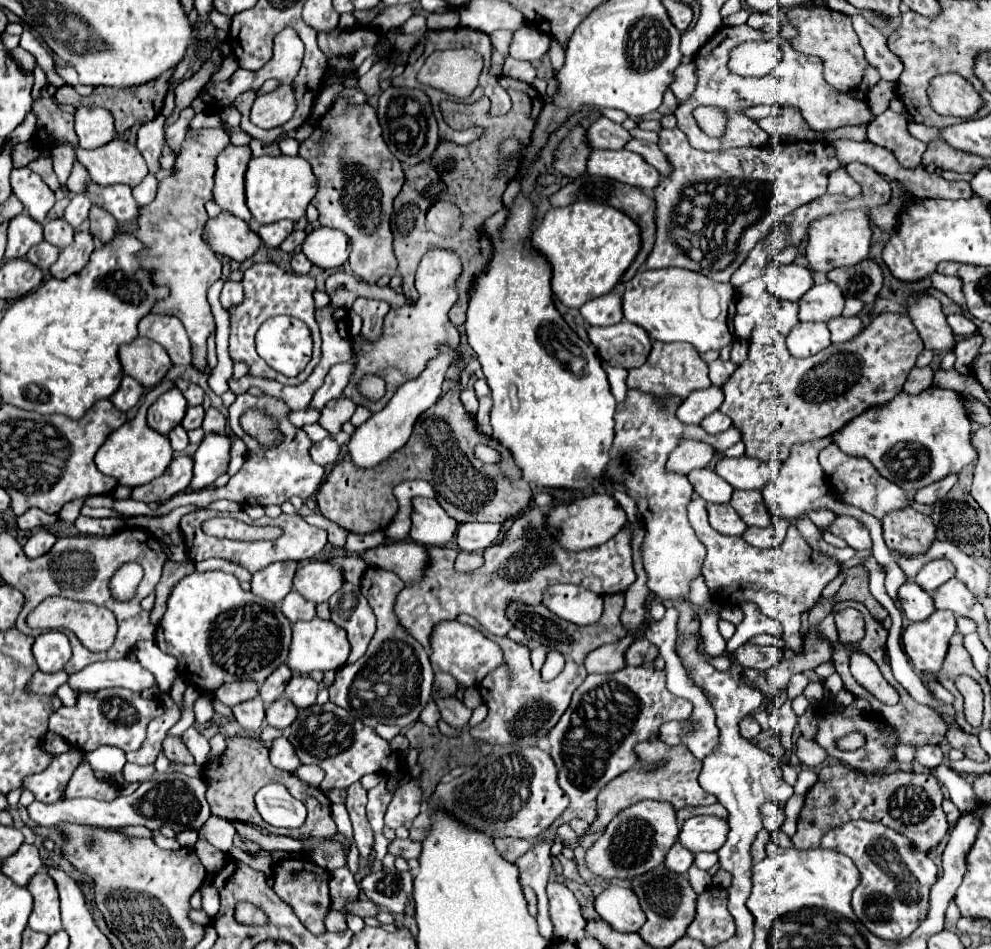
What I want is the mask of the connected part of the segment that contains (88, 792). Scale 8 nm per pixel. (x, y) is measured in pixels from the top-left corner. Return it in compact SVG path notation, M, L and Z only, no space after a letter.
M83 756L79 762L79 768L71 776L71 782L67 784L67 796L65 798L97 798L97 800L111 800L117 796L115 784L101 782L93 776L91 766L87 764L87 758Z

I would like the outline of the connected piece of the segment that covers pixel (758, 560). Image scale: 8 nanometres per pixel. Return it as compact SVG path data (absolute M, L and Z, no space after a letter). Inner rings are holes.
M693 498L693 502L687 506L687 512L689 512L691 528L695 530L697 538L701 540L701 544L707 548L707 556L705 556L701 572L705 576L705 582L707 582L709 590L717 592L719 604L721 606L735 606L735 604L739 604L743 600L755 602L763 614L775 618L783 626L782 640L785 643L785 648L793 650L795 654L801 654L803 652L803 636L799 634L801 614L807 612L819 600L823 588L839 574L839 562L835 562L833 558L829 560L821 552L813 552L811 546L805 542L805 538L799 534L799 530L793 524L789 526L787 538L785 538L785 542L781 546L769 548L769 550L761 550L761 548L755 548L755 546L747 544L741 536L723 536L717 530L713 530L709 526L709 520L707 520L705 502L701 498Z

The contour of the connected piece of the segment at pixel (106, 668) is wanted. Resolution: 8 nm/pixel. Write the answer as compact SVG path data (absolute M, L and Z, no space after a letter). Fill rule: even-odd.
M129 658L113 660L113 662L105 660L85 666L85 670L79 670L77 674L71 674L69 686L77 694L81 692L93 694L103 688L115 688L115 686L141 692L155 686L155 676L149 670L145 670L139 662L133 662Z

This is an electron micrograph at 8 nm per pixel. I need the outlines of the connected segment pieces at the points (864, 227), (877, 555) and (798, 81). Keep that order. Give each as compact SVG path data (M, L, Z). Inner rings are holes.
M849 210L815 220L811 224L811 234L807 242L807 260L811 264L811 270L827 272L839 266L851 266L863 262L869 256L871 236L873 236L871 220L865 214L865 210Z
M821 438L821 440L811 440L811 442L803 442L803 444L795 444L791 448L791 456L787 458L787 462L781 466L779 474L763 488L763 498L765 504L771 512L771 516L775 518L797 518L801 516L805 510L809 508L829 508L835 515L855 516L859 518L863 524L869 526L871 538L873 538L873 558L883 564L887 568L887 578L885 578L885 590L887 594L897 600L897 592L901 588L901 584L907 580L903 570L899 570L897 562L891 562L889 558L889 550L885 548L885 540L881 536L881 521L872 515L863 512L861 509L841 502L838 498L829 493L829 484L825 480L825 472L817 462L817 454L831 442L831 438Z
M747 24L741 26L723 26L697 54L695 54L695 64L697 64L697 88L691 96L691 100L685 100L675 116L677 116L677 126L687 134L691 146L699 148L699 150L725 150L725 148L737 148L737 146L764 146L768 143L777 145L781 142L780 136L770 136L764 130L757 126L755 120L751 120L749 116L745 116L745 108L751 106L759 106L759 104L777 104L777 106L797 106L801 110L801 116L813 126L813 130L825 131L835 130L841 126L855 126L855 124L867 124L873 120L871 110L867 108L867 104L863 100L851 98L839 90L835 90L833 86L829 86L823 78L823 62L817 56L807 56L799 50L795 50L791 46L789 40L781 38L783 44L783 60L777 64L777 68L773 72L769 72L763 78L745 78L745 76L737 76L727 68L729 62L729 52L747 40L761 40L763 34L759 30L749 28ZM703 104L711 104L711 106L719 106L727 110L729 122L727 122L727 132L721 138L711 138L705 132L701 132L701 128L697 126L697 122L691 118L691 112L697 106Z

